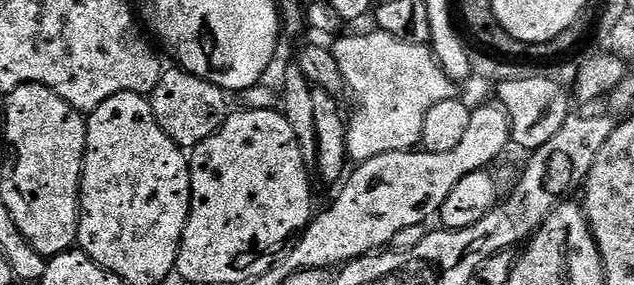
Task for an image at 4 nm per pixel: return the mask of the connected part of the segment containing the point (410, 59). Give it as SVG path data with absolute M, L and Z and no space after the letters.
M373 29L370 35L349 35L331 47L335 61L345 78L345 86L357 98L361 106L358 113L347 127L347 139L350 144L357 143L357 148L352 148L351 155L354 160L364 161L373 159L388 151L408 151L416 148L421 142L423 121L427 118L427 109L431 105L439 105L439 101L454 98L455 83L449 79L436 57L428 46L419 44L405 44L401 40L388 35L380 29Z

